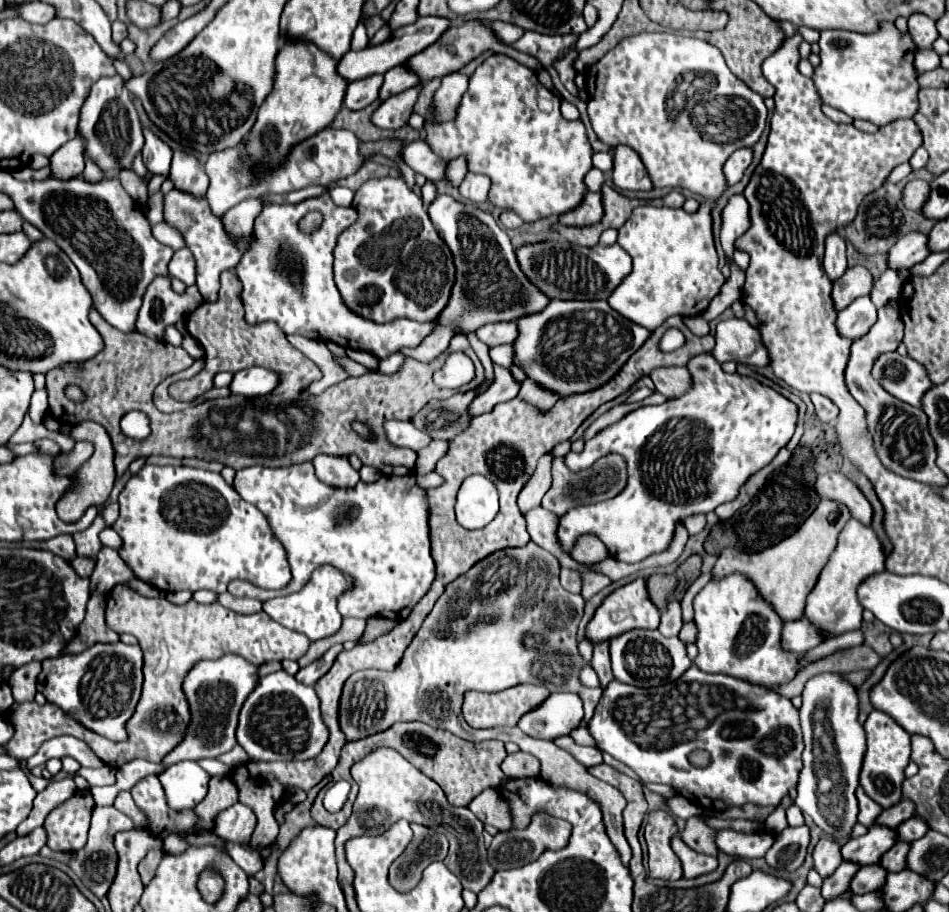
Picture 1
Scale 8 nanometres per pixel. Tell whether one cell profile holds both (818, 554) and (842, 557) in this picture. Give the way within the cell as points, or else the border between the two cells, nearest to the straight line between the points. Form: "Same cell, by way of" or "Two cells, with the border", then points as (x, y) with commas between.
Two cells, with the border (804, 617), (807, 596), (815, 587), (820, 573), (827, 565), (831, 554), (835, 552), (839, 534), (841, 534), (845, 524), (852, 517)

